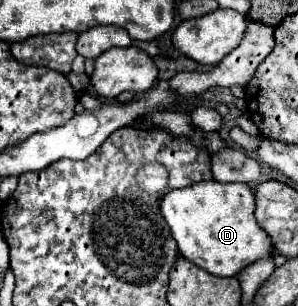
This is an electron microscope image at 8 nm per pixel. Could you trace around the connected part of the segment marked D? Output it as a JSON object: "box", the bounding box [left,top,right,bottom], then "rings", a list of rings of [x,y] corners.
{"box":[162,181,274,277],"rings":[[[204,181],[184,189],[174,189],[162,197],[162,215],[170,225],[180,255],[216,277],[236,277],[244,267],[270,257],[274,243],[256,223],[254,193],[246,183]]]}

